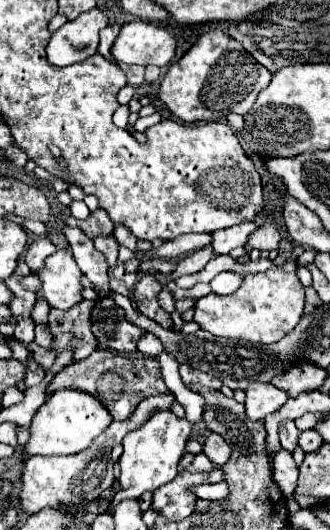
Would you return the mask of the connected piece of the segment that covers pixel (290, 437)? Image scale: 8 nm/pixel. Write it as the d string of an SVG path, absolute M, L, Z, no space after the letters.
M283 420L279 424L279 440L281 440L281 446L285 450L295 450L297 448L297 440L299 440L299 430L295 426L293 420Z

